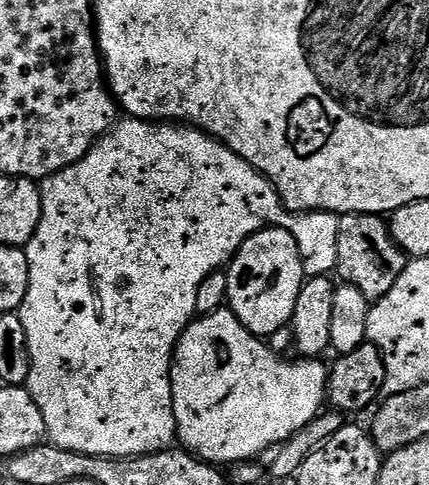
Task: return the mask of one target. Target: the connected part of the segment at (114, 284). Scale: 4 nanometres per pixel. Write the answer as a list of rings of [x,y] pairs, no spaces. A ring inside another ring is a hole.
[[[130,116],[124,117],[116,121],[103,137],[98,138],[93,148],[89,148],[89,152],[85,152],[85,156],[77,160],[77,164],[69,164],[69,168],[61,168],[61,172],[42,179],[39,191],[41,224],[37,224],[37,232],[33,232],[25,247],[29,260],[29,292],[17,311],[21,324],[25,324],[25,336],[29,340],[31,367],[26,388],[33,400],[37,400],[41,416],[45,416],[50,445],[73,453],[101,458],[135,458],[161,453],[162,450],[169,450],[176,445],[171,391],[171,359],[175,357],[175,345],[196,317],[197,288],[201,288],[201,280],[222,271],[249,236],[266,230],[268,226],[276,226],[289,232],[293,240],[297,240],[303,272],[307,278],[334,275],[339,264],[337,236],[340,215],[322,212],[296,214],[295,211],[288,210],[286,204],[279,199],[275,185],[262,172],[254,170],[248,162],[241,160],[241,156],[237,156],[237,152],[233,152],[225,143],[218,142],[204,130],[197,130],[186,124],[156,124],[142,122],[141,119]]]

